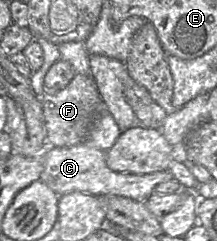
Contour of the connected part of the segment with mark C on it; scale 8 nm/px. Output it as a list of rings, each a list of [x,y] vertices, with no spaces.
[[[85,144],[67,147],[49,146],[43,152],[44,169],[40,180],[59,197],[70,192],[84,192],[95,196],[120,196],[136,201],[144,201],[154,188],[169,181],[173,176],[168,171],[149,174],[116,172],[106,164],[106,151]]]

